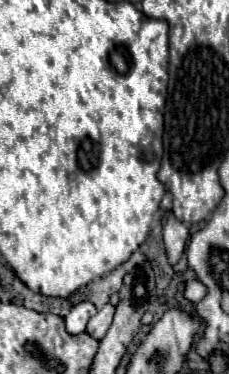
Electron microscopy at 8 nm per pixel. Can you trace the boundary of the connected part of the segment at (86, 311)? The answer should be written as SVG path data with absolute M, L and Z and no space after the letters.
M82 301L82 303L74 305L74 307L70 309L68 317L64 317L64 321L66 321L66 331L72 333L72 335L82 333L82 331L86 329L88 319L90 319L96 311L98 311L98 309L96 309L94 303L90 303L90 301Z

